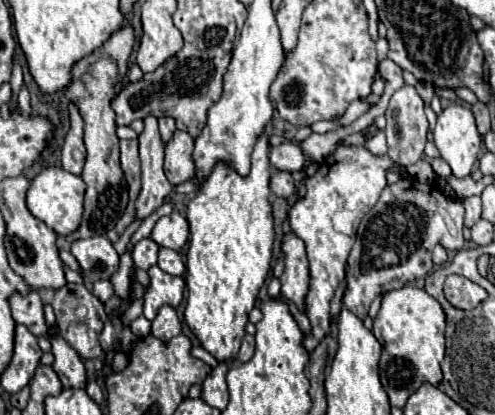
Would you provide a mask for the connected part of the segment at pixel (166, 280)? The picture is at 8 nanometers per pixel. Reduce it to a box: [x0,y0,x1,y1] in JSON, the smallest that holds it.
[144,265,184,321]

